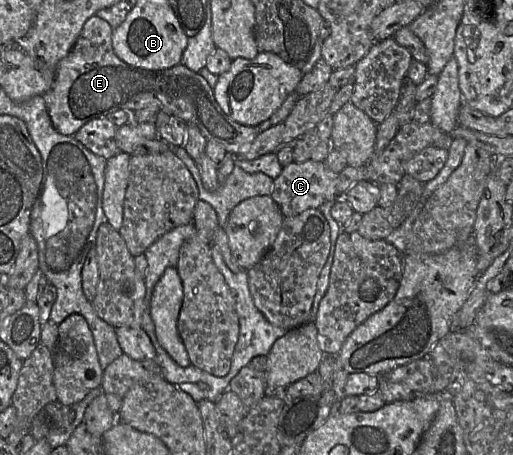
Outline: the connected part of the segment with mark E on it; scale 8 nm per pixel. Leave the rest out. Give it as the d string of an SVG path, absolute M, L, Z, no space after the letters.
M91 16L69 53L58 63L51 88L42 97L53 127L62 135L74 134L93 119L106 118L117 110L157 106L160 111L195 125L201 134L220 144L226 152L242 154L261 133L257 126L244 126L226 115L208 82L182 63L162 70L134 67L117 57L112 47L113 28L104 19Z

